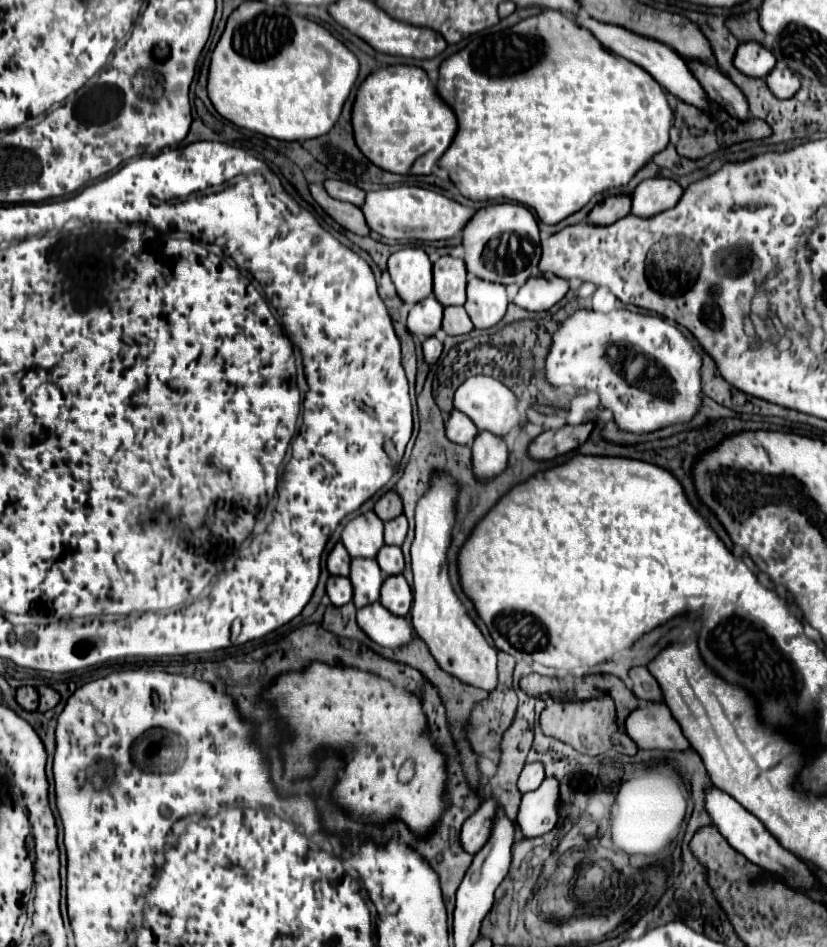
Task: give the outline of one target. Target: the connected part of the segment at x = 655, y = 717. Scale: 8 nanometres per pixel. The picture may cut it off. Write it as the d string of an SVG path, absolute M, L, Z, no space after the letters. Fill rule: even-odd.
M644 702L632 710L626 718L626 732L638 744L638 748L660 748L660 750L686 750L688 740L684 738L680 724L662 702Z

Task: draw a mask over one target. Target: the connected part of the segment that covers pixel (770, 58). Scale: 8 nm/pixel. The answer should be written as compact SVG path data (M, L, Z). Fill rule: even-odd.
M758 42L740 44L732 62L742 74L746 74L750 78L764 78L776 66L774 54L770 50L766 50L764 46L760 46Z

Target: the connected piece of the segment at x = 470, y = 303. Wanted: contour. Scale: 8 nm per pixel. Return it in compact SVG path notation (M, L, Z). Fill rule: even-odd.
M480 278L468 280L468 300L464 304L474 328L492 328L498 324L508 306L508 294L502 284Z

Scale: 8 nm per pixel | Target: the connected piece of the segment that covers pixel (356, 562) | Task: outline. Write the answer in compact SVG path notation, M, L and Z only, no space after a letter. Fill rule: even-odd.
M352 558L350 582L354 586L352 602L356 604L356 608L360 608L380 598L380 586L384 582L384 574L374 558Z

